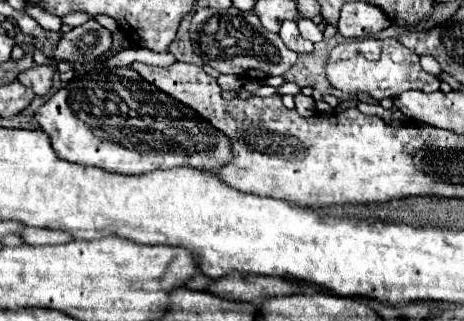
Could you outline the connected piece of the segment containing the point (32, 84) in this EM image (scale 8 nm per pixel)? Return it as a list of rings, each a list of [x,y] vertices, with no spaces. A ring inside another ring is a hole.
[[[34,65],[32,69],[20,73],[18,81],[26,87],[30,87],[38,97],[44,97],[50,87],[52,87],[52,77],[54,77],[56,67],[54,65]]]

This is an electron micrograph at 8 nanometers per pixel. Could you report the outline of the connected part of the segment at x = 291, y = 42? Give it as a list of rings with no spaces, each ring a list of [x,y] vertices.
[[[284,21],[282,29],[280,29],[280,37],[296,53],[312,53],[314,51],[314,43],[302,39],[302,35],[298,33],[296,21]]]

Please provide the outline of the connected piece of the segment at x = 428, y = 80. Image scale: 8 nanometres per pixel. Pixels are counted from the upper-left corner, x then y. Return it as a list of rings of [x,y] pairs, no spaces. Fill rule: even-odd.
[[[358,39],[358,41],[344,41],[330,51],[326,63],[326,77],[334,89],[342,93],[368,93],[370,97],[382,101],[386,97],[396,97],[408,89],[416,89],[422,93],[432,93],[440,89],[440,79],[428,75],[420,67],[420,57],[404,47],[396,39]]]

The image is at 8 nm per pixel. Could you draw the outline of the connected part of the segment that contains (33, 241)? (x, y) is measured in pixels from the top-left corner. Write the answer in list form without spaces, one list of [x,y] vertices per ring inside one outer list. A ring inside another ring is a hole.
[[[26,227],[22,233],[22,239],[28,245],[58,245],[58,243],[70,243],[72,235],[66,231],[54,231],[54,229],[36,229]]]

